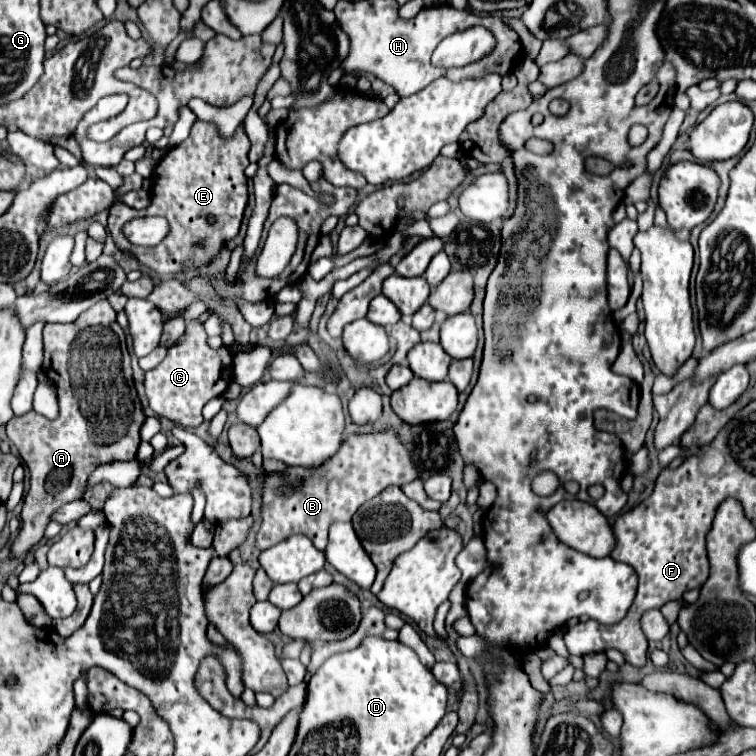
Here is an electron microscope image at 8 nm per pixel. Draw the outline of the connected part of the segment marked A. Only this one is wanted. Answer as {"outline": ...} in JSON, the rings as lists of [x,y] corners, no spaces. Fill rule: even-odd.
{"outline":[[[108,300],[94,304],[72,324],[44,326],[42,372],[58,388],[58,420],[46,420],[32,410],[14,416],[6,424],[8,438],[30,470],[30,490],[22,506],[22,528],[10,546],[10,558],[30,552],[42,540],[50,514],[82,498],[88,478],[98,466],[136,458],[140,444],[138,432],[144,422],[132,380],[126,334],[116,322],[116,312]]]}

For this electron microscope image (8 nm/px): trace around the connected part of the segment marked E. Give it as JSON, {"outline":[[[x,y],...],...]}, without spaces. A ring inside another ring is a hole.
{"outline":[[[198,120],[192,126],[192,132],[188,136],[188,140],[184,140],[180,146],[172,148],[166,152],[166,156],[162,160],[158,160],[150,182],[152,182],[152,202],[146,210],[134,210],[122,202],[116,202],[110,208],[110,216],[108,216],[108,232],[112,234],[116,246],[120,250],[130,250],[132,254],[136,254],[138,262],[148,266],[150,270],[154,270],[156,274],[178,274],[178,272],[190,272],[190,270],[198,270],[202,266],[208,266],[222,250],[222,246],[232,240],[238,230],[240,230],[240,222],[242,222],[242,214],[248,202],[248,178],[244,174],[248,162],[248,152],[250,152],[250,138],[246,136],[244,126],[238,126],[238,130],[230,136],[230,138],[218,138],[218,130],[214,130],[214,126],[210,126],[210,122],[202,122]],[[140,216],[164,216],[170,224],[168,236],[158,244],[158,246],[136,246],[132,244],[128,238],[124,238],[122,228],[126,222],[140,218]]]}

